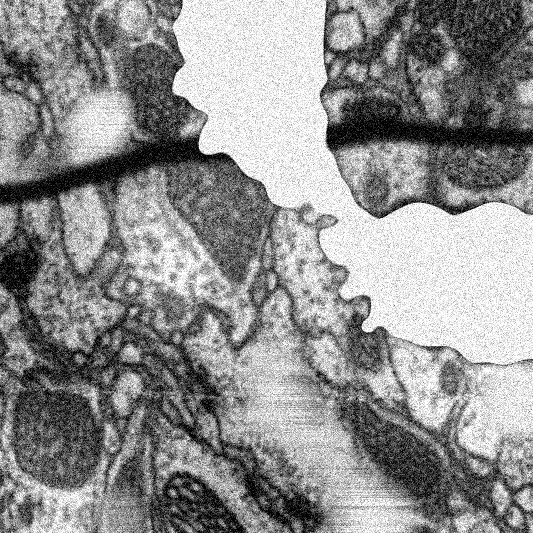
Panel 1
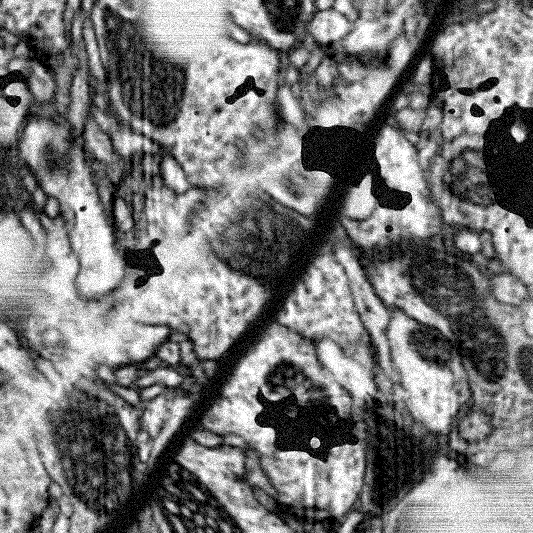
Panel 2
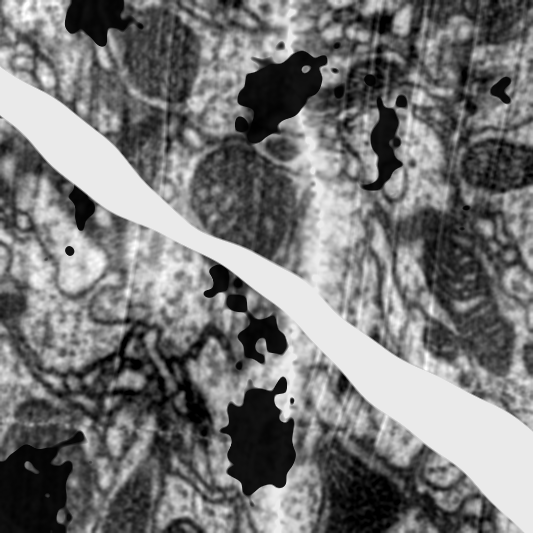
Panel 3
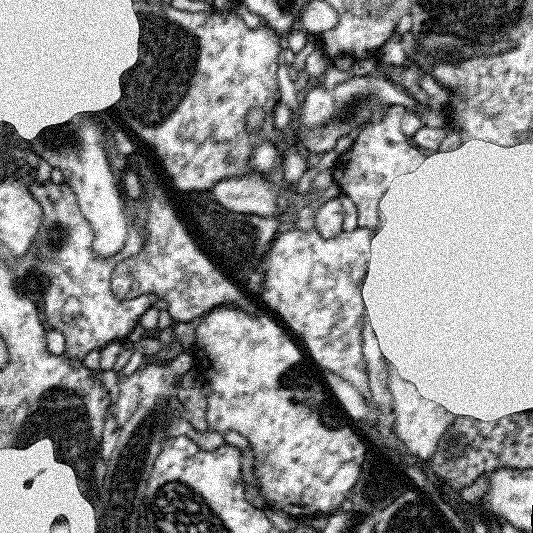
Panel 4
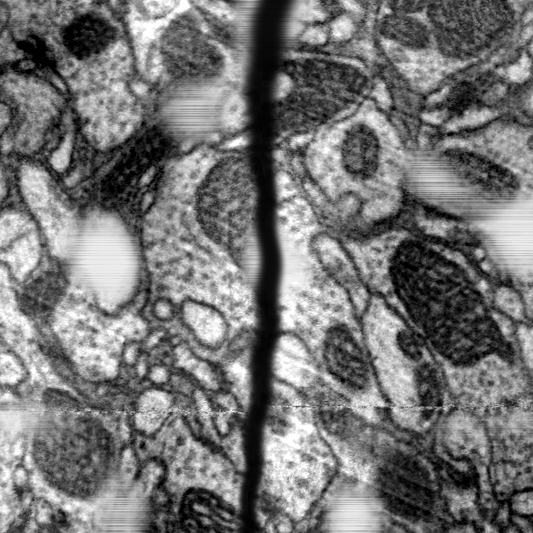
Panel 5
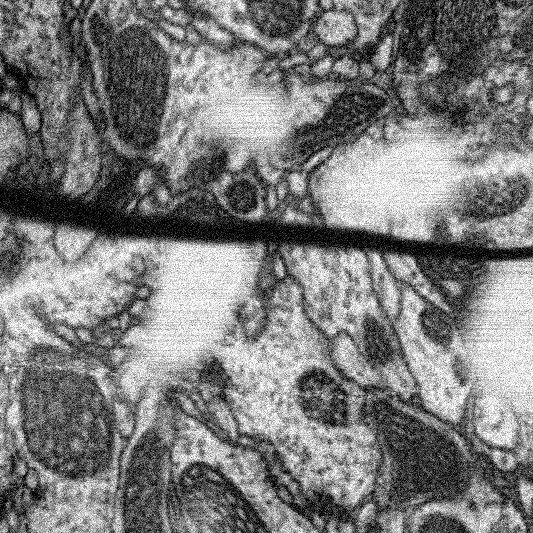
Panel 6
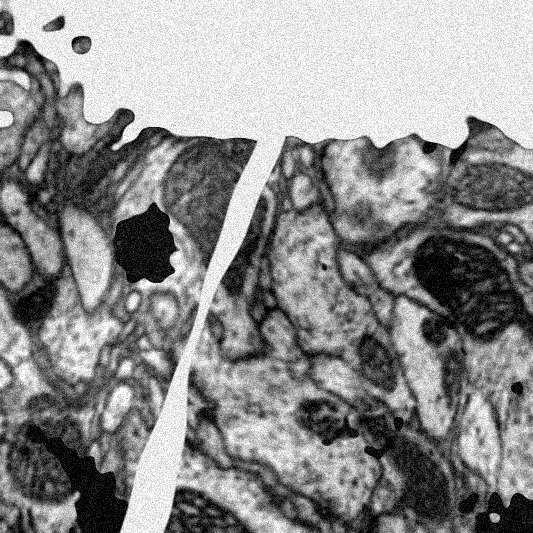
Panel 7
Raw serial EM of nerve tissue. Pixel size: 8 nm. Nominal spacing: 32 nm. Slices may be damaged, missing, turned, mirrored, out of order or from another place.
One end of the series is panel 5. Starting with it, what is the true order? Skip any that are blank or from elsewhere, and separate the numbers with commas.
5, 7, 1, 6, 3, 2, 4

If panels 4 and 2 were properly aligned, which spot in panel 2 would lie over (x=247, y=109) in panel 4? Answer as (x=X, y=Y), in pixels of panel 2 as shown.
(x=247, y=121)

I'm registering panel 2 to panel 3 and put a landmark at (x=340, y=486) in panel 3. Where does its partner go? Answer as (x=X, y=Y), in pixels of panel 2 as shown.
(x=382, y=448)

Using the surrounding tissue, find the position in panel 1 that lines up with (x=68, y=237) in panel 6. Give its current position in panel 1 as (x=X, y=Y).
(x=76, y=239)

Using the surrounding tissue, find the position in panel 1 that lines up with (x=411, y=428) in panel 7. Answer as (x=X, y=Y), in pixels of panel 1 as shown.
(x=400, y=418)

